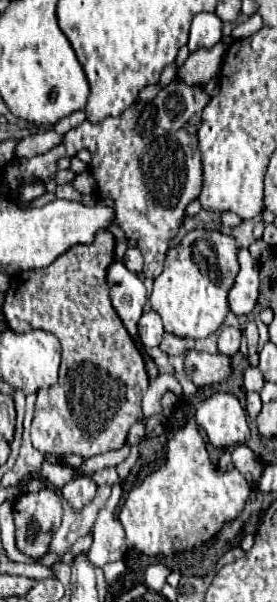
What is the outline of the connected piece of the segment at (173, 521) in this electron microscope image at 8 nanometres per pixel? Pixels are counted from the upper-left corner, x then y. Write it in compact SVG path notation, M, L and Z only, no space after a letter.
M189 418L169 440L167 464L129 492L119 522L125 528L129 548L137 548L147 556L167 556L211 540L227 520L241 514L249 492L251 488L241 472L225 474L209 462L199 426Z

